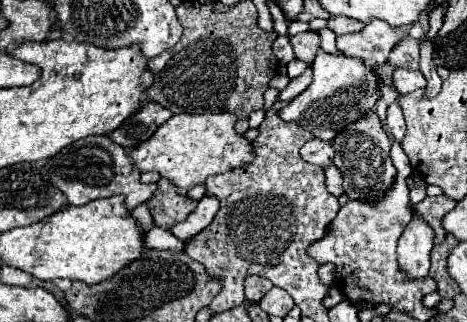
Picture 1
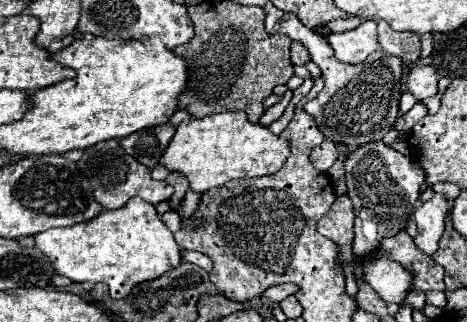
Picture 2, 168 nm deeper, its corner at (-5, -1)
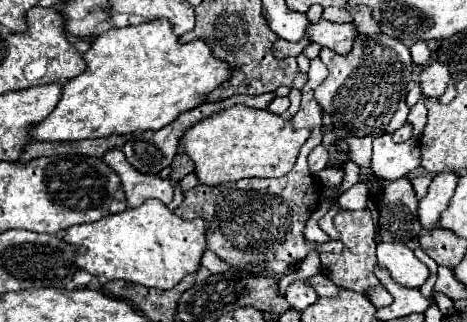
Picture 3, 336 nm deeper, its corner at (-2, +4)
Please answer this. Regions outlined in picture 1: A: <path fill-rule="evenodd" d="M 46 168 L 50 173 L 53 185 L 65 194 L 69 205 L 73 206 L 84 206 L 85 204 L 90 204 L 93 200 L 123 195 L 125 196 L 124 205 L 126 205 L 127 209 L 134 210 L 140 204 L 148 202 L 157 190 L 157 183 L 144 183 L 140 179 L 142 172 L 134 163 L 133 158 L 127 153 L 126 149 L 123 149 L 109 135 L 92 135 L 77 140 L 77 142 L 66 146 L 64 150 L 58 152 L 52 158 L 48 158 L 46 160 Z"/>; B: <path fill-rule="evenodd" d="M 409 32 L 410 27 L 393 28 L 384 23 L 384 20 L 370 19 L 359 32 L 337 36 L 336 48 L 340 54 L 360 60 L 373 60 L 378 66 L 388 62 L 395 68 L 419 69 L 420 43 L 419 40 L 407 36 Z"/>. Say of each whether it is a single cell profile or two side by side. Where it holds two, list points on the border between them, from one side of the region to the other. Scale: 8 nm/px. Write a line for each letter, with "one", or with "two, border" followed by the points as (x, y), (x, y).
A: one
B: two, border (407, 36), (403, 37), (387, 54), (388, 61)

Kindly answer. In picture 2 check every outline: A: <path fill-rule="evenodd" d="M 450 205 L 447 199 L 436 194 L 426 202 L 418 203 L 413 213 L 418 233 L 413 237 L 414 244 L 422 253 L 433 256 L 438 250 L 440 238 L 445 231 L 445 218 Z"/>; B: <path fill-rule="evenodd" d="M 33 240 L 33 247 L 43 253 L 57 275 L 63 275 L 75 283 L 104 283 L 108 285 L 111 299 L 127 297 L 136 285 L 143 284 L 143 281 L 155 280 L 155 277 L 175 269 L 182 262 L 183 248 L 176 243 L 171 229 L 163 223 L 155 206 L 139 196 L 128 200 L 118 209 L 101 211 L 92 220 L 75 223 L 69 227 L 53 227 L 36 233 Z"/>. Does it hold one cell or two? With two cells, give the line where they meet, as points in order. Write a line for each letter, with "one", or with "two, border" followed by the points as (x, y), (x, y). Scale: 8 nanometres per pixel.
A: one
B: one

